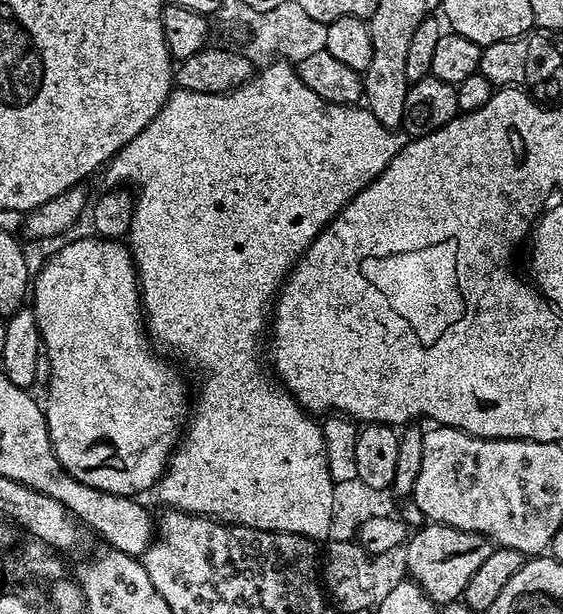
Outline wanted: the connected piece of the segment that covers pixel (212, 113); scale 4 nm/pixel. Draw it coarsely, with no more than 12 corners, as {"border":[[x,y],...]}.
{"border":[[276,59],[103,170],[146,332],[200,372],[154,490],[327,538],[321,422],[259,357],[405,143]]}

